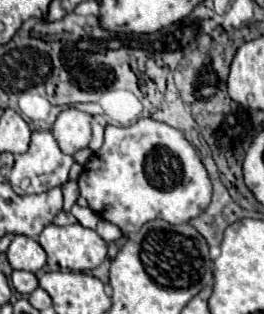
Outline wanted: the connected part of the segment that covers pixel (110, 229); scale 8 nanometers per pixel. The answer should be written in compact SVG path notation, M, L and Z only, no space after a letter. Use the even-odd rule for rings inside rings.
M102 218L98 221L96 231L98 231L98 233L100 233L100 237L102 237L102 239L106 239L108 243L110 243L110 241L116 241L123 236L122 231L120 231L116 225Z

